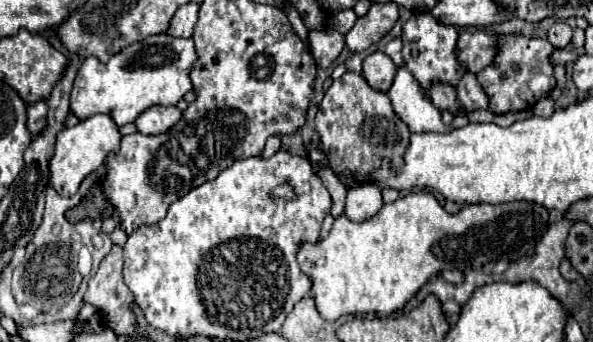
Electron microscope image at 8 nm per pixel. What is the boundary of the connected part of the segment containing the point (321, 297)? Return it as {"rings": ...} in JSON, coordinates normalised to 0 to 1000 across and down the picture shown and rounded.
{"rings":[[[691,561],[671,579],[661,596],[648,596],[644,614],[614,643],[594,649],[580,626],[570,632],[560,655],[556,684],[536,708],[513,708],[503,725],[503,772],[509,795],[526,819],[526,860],[533,883],[533,906],[546,936],[570,936],[583,918],[607,918],[607,912],[637,912],[637,918],[661,918],[678,906],[681,889],[712,842],[712,830],[749,784],[803,784],[809,772],[836,766],[860,754],[877,760],[890,749],[904,708],[924,673],[924,614],[901,591],[857,591],[857,596],[793,596],[782,602],[772,626],[755,626],[732,567],[725,561]]]}

